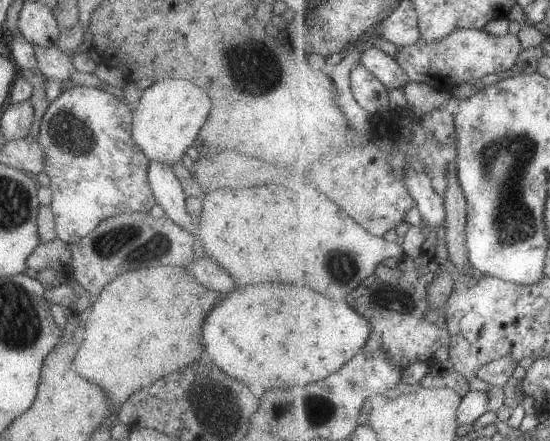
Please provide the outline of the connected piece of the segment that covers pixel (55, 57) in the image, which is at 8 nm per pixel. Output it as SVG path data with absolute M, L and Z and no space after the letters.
M54 44L50 47L35 47L34 59L36 69L45 78L54 78L64 85L68 84L69 75L75 71L72 65L72 57L59 50Z

